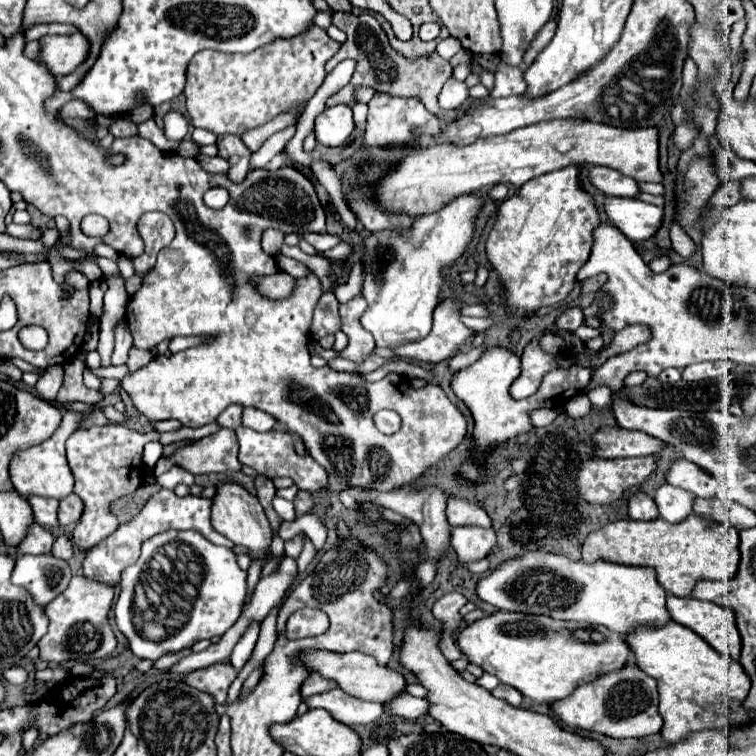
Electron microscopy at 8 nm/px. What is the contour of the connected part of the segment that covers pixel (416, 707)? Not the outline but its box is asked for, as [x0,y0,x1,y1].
[385,693,427,721]

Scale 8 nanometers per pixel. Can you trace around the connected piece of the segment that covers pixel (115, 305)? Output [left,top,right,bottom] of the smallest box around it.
[99,275,127,367]

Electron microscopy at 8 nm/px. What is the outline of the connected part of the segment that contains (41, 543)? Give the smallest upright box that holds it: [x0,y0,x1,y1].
[17,525,53,555]

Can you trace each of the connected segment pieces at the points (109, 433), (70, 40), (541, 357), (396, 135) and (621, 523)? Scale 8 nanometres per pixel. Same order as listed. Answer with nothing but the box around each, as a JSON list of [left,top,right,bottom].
[[67,423,221,553],[39,33,89,75],[509,341,555,399],[365,93,441,147],[583,513,739,597]]

